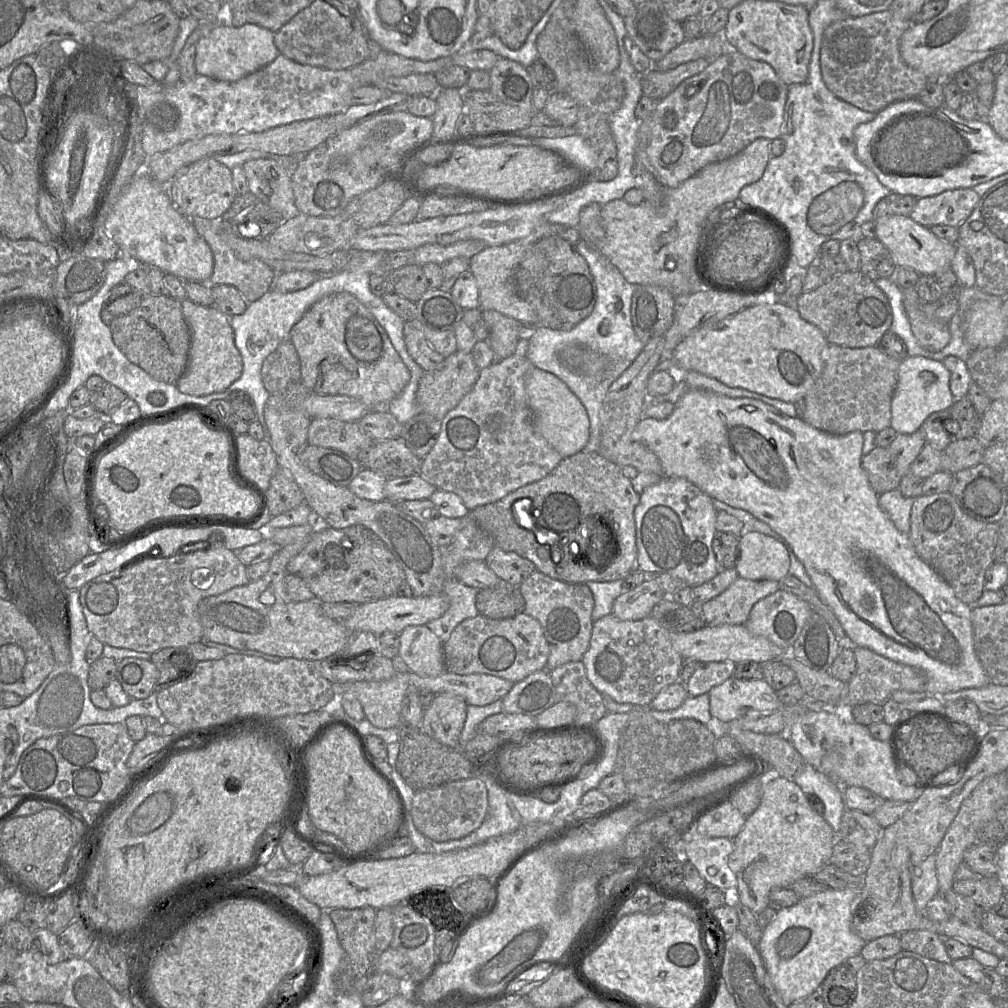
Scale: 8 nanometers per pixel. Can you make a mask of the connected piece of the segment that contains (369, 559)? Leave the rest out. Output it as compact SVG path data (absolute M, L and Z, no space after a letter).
M319 524L309 543L287 566L289 574L299 576L309 587L315 599L321 603L363 604L395 595L399 586L405 582L405 574L393 554L382 540L369 529L354 525L335 529Z

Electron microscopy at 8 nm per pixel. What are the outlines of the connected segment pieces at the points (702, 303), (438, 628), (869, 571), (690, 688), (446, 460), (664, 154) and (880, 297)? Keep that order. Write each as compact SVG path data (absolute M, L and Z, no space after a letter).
M701 289L689 296L677 297L674 321L672 326L665 333L666 340L662 351L662 361L659 363L658 369L665 369L668 371L670 367L678 367L672 359L672 353L679 343L693 331L701 327L706 322L722 320L755 304L755 299L756 297L752 296L720 293L708 289Z
M456 577L447 579L443 592L449 598L449 608L440 618L428 622L426 627L445 643L457 625L479 615L475 605L479 591L480 589L464 585Z
M688 388L678 402L674 404L674 410L668 418L657 420L643 417L634 430L634 437L655 453L661 463L665 477L686 479L712 499L720 500L731 507L749 512L781 535L804 565L819 598L840 621L846 633L846 641L852 647L865 647L890 660L921 670L927 678L925 692L939 697L945 693L964 688L983 687L990 683L974 648L972 606L962 602L945 579L920 558L910 539L910 534L899 531L888 514L880 507L879 495L872 489L862 467L863 432L853 431L844 435L831 434L809 425L800 417L790 417L757 399L727 397L703 389Z
M732 661L699 663L690 679L684 684L689 696L699 696L722 684L733 676L736 663Z
M513 354L479 370L472 390L441 420L437 441L422 459L420 475L436 489L458 495L469 511L494 503L526 484L543 479L563 460L534 426L525 390L525 379L532 367L526 356Z
M736 50L726 51L701 73L682 81L658 102L652 115L647 156L658 181L665 189L676 188L705 166L736 155L756 139L780 137L788 90L789 86L771 65L748 58Z
M860 270L832 275L815 290L801 293L797 298L796 310L804 320L821 330L828 344L850 348L875 346L883 334L890 330L893 321L892 309L887 296L870 277L863 274Z

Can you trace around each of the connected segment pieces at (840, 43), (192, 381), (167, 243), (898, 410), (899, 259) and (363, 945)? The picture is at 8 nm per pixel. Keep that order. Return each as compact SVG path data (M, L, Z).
M890 10L848 17L829 25L823 33L820 54L821 74L827 88L841 100L873 113L894 102L917 98L929 79L909 66L901 56L900 40L911 25L911 20L900 18Z
M189 299L181 301L181 308L190 331L190 350L187 368L176 383L178 389L182 393L192 396L206 396L225 391L233 382L240 378L243 371L243 359L236 347L234 331L229 317L214 306L200 306Z
M145 171L135 175L133 180L124 187L124 191L112 206L104 220L107 235L119 248L131 258L142 264L159 268L182 281L208 283L213 272L213 253L207 242L199 235L187 216L181 213L167 194L167 186L155 181Z
M908 356L900 362L896 388L891 401L891 425L898 434L920 430L926 418L934 412L949 410L955 399L950 391L950 372L942 361L923 356Z
M885 215L874 220L875 237L890 251L896 266L914 269L920 275L930 275L951 267L957 244L938 238L930 228L923 226L910 217L903 215Z
M372 907L356 909L333 909L328 912L332 920L339 943L343 949L343 958L334 975L337 989L344 994L354 992L355 983L363 976L370 976L373 972L373 960L376 957L376 942L374 936L374 923L377 910Z

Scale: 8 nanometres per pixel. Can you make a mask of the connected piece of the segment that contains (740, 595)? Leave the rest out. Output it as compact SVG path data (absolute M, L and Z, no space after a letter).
M738 577L721 594L705 602L699 608L699 615L709 626L745 625L753 606L777 590L779 581Z

